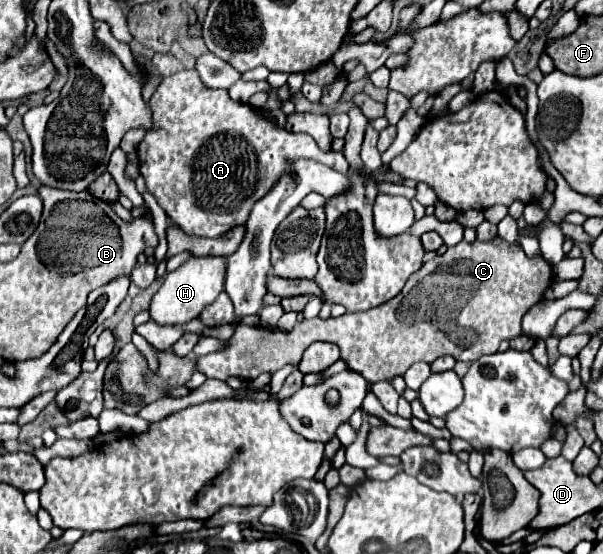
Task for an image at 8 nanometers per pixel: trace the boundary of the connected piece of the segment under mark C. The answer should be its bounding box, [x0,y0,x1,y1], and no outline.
[196,238,554,384]

